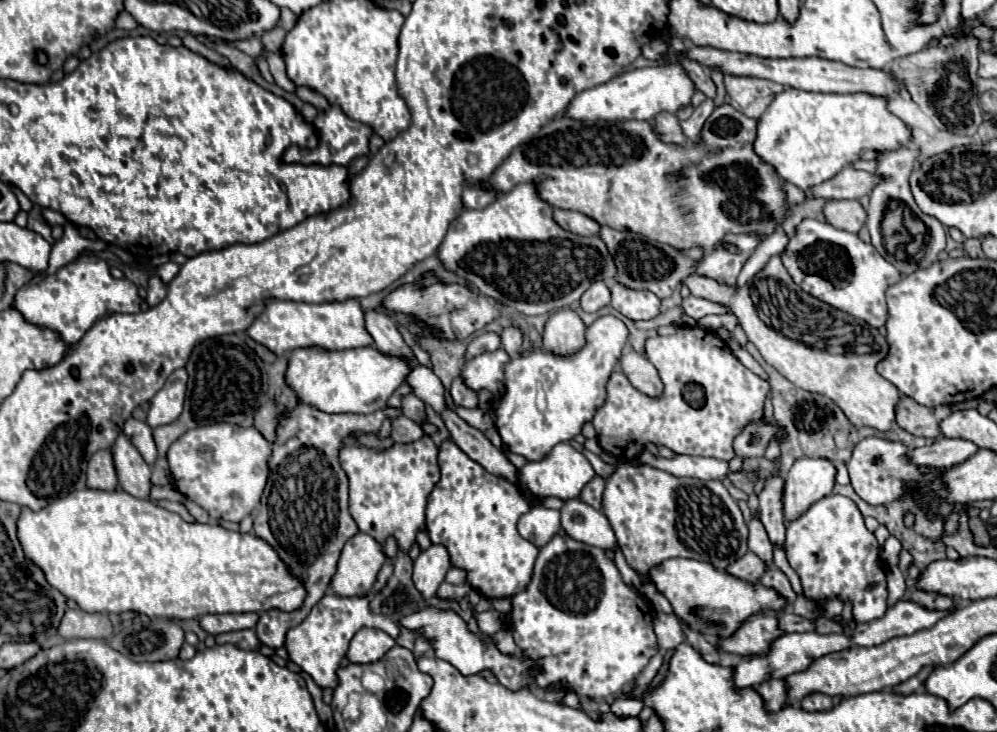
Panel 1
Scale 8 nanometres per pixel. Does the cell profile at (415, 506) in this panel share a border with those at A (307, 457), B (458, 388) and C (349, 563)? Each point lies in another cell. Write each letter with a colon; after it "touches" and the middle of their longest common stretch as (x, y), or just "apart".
A: touches (347, 489)
B: apart
C: touches (371, 536)

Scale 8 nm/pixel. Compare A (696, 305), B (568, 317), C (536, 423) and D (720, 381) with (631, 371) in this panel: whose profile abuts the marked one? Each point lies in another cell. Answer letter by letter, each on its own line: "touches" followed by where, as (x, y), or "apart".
A: apart
B: apart
C: touches (620, 356)
D: touches (638, 389)

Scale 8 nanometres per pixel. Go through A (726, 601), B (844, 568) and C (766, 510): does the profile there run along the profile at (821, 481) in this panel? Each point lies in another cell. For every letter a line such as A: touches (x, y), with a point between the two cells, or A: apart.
A: apart
B: touches (810, 506)
C: touches (782, 500)

